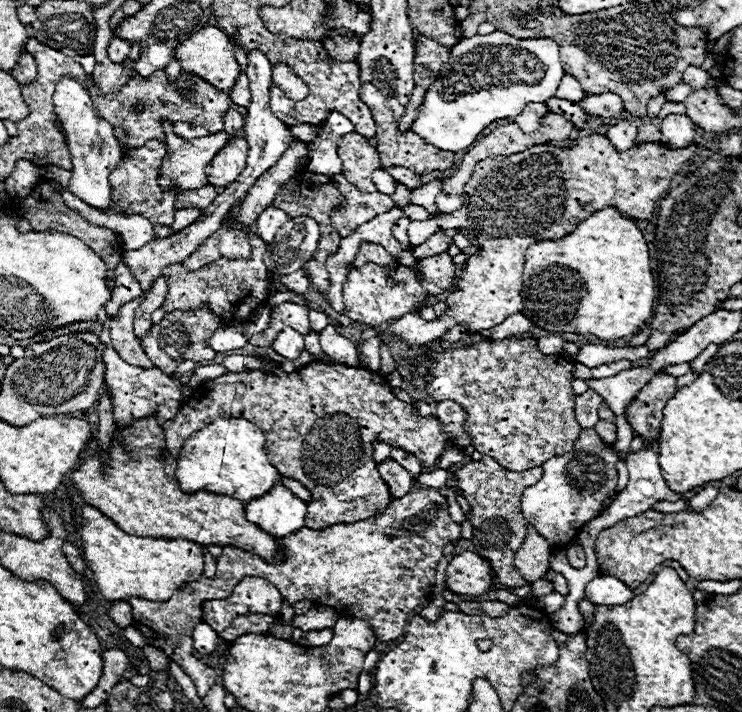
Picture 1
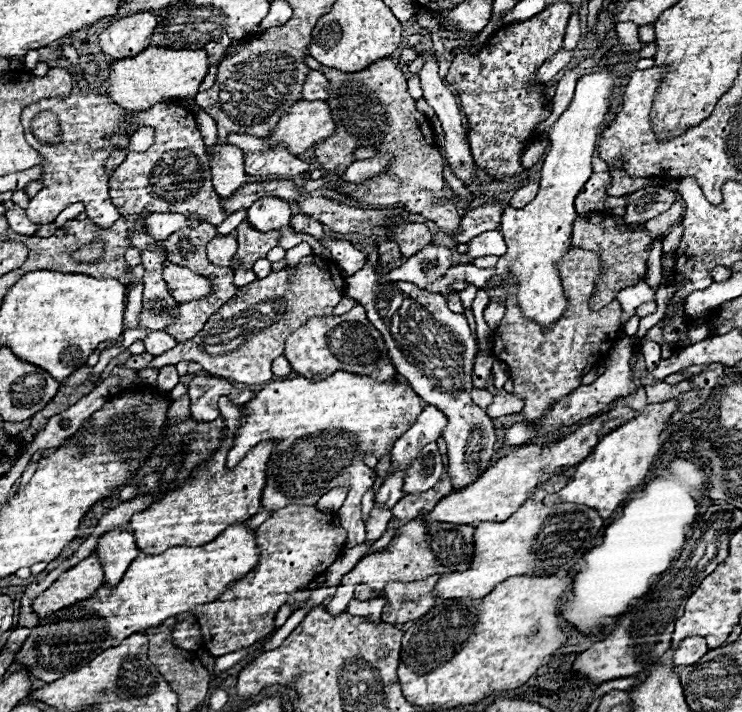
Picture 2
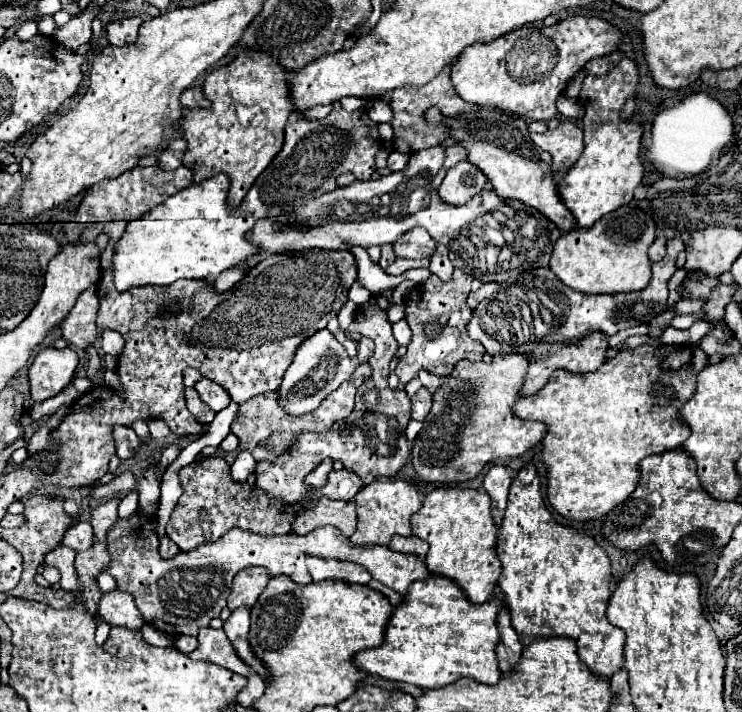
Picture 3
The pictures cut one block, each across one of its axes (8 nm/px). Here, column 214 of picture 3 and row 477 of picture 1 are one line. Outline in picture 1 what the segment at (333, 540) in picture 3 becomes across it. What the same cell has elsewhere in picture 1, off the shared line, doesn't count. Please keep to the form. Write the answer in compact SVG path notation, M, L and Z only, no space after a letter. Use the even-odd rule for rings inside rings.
M582 430L576 438L572 452L550 458L542 464L542 478L522 492L522 510L528 524L544 536L554 548L568 546L576 540L580 526L596 518L604 498L616 490L616 452L608 450L596 430Z

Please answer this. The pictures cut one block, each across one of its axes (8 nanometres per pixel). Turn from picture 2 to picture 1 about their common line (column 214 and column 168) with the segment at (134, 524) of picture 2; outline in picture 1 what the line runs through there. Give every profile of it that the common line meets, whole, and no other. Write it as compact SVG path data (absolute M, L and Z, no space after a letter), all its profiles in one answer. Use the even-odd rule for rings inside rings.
M154 416L140 418L126 428L116 426L104 472L102 464L102 450L94 450L82 460L78 470L70 474L70 480L90 506L98 508L126 534L162 538L180 536L202 546L240 546L242 550L252 550L254 554L264 554L264 558L276 560L276 538L264 534L256 524L250 524L244 518L242 502L206 490L194 494L184 494L180 490L174 476L176 458L168 454L164 428Z

